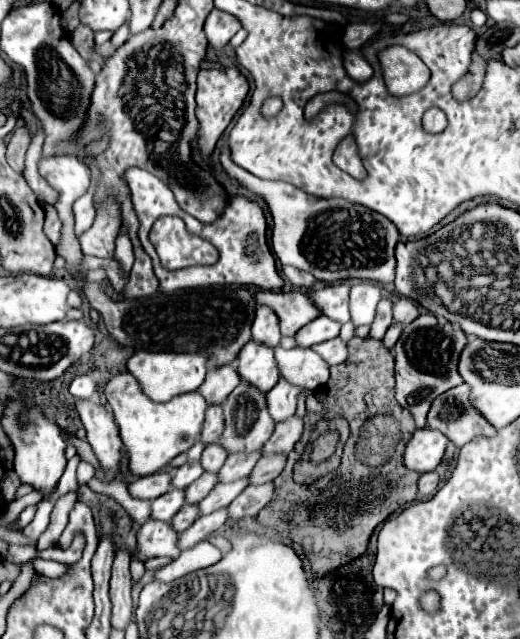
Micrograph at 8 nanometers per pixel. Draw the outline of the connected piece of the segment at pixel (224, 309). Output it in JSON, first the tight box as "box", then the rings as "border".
{"box":[83,277,255,367],"border":[[[83,277],[83,293],[89,299],[91,307],[97,309],[105,321],[107,331],[121,345],[131,349],[145,351],[195,351],[209,357],[209,367],[219,367],[237,359],[241,347],[251,339],[251,325],[255,315],[255,293],[245,285],[215,285],[215,287],[197,287],[181,289],[173,293],[155,293],[141,299],[123,299],[113,301],[105,295],[101,283],[89,281]]]}

